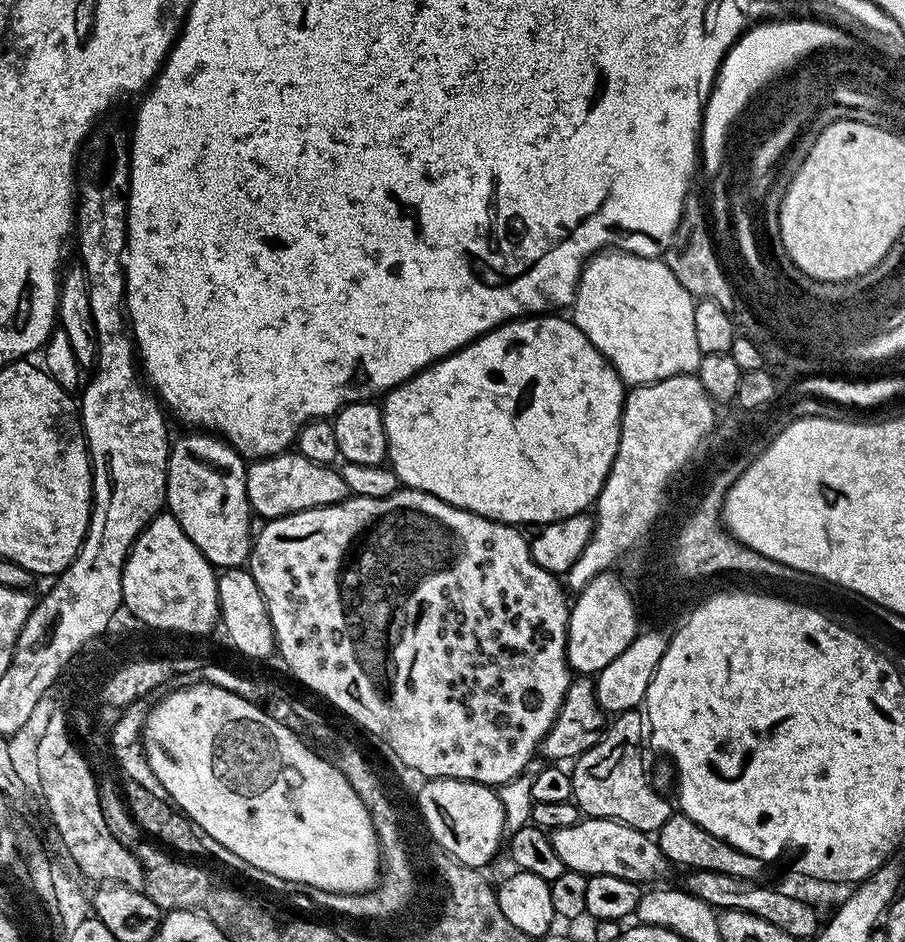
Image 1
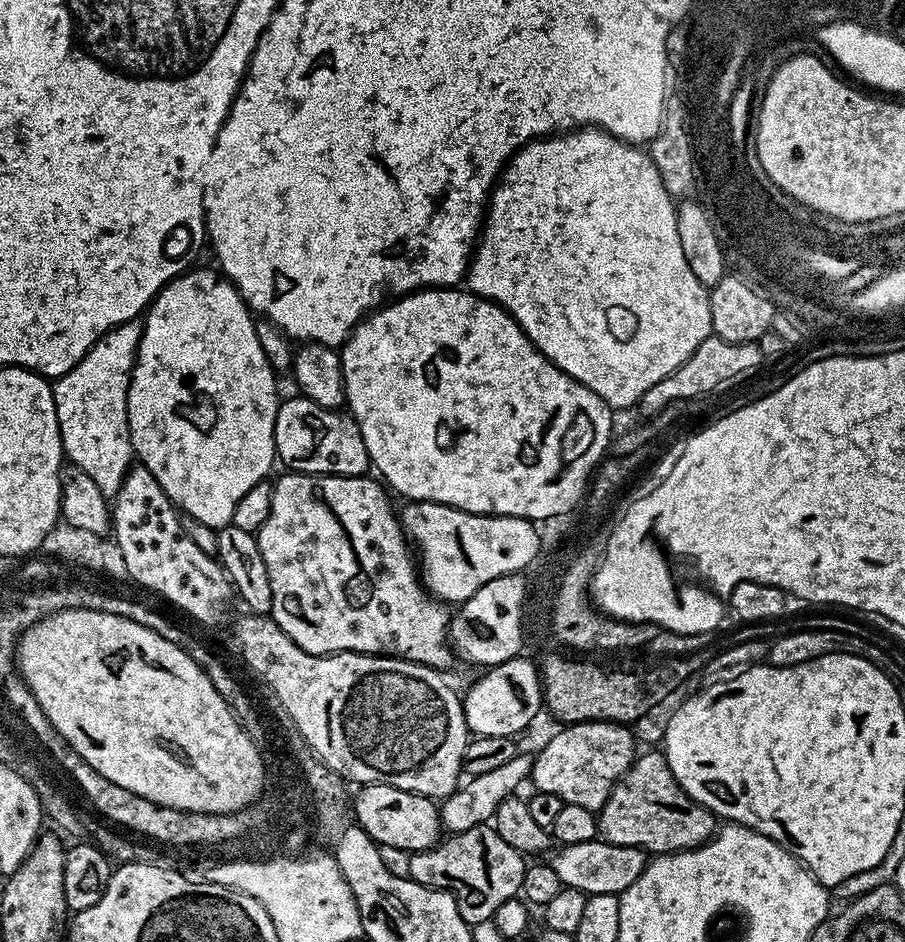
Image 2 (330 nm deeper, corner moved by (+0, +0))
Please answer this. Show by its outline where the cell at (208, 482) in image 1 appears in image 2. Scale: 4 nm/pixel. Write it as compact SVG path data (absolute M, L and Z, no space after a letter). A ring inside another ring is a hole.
M198 268L185 271L175 280L168 281L146 309L146 315L142 320L144 333L136 351L136 364L132 368L132 381L128 391L128 433L132 439L135 459L143 468L150 470L154 478L158 478L158 486L162 486L162 490L172 499L177 509L184 516L219 530L231 525L234 506L238 506L238 502L242 502L242 498L246 498L246 493L254 490L254 486L262 483L267 477L264 475L271 470L272 463L274 465L277 463L274 422L276 411L280 408L280 400L278 395L276 396L278 373L270 366L266 354L262 354L262 342L258 342L254 313L240 296L240 291L227 276L217 274L215 271L212 273L208 268Z

